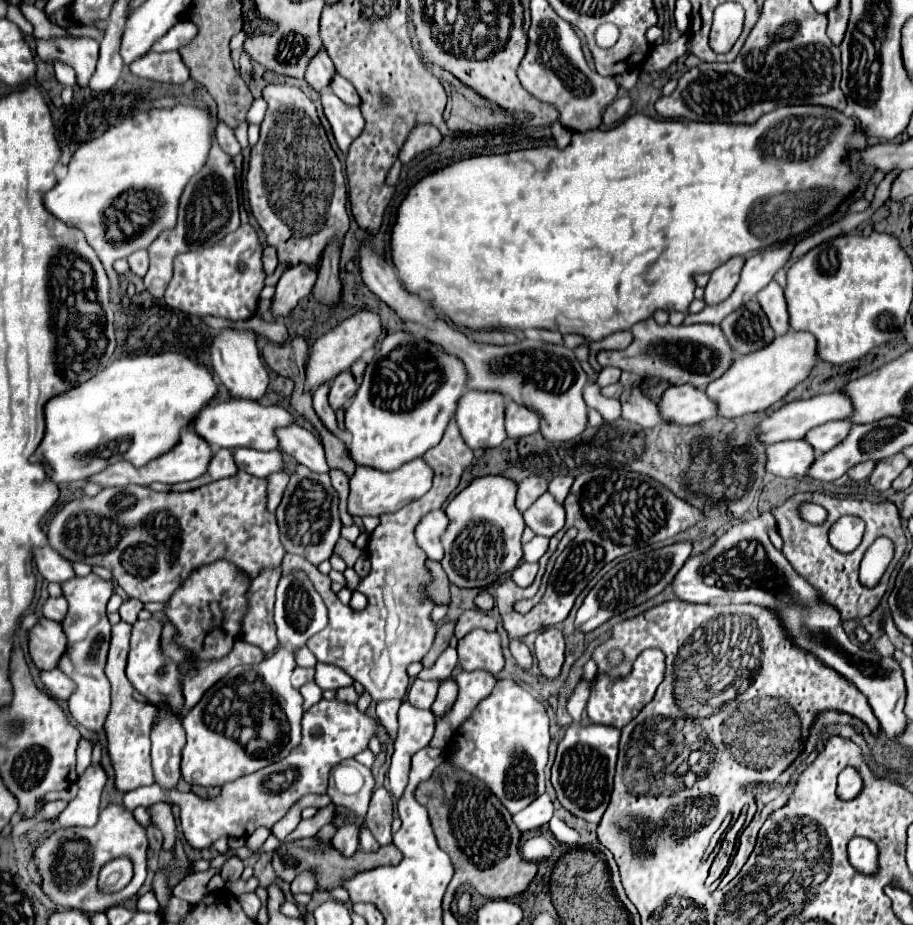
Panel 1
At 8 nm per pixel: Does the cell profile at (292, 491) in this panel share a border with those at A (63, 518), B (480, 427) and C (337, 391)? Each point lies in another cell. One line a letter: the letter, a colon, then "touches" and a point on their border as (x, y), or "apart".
A: touches (278, 533)
B: apart
C: apart

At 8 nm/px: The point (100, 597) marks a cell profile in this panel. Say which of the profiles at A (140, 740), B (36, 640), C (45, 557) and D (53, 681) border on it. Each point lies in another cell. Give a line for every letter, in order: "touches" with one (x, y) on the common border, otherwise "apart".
A: touches (107, 677)
B: touches (66, 645)
C: touches (67, 580)
D: touches (71, 679)

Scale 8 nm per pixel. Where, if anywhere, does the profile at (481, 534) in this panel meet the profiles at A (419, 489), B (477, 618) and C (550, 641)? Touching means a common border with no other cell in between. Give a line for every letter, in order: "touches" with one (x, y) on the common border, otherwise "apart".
A: apart
B: apart
C: apart

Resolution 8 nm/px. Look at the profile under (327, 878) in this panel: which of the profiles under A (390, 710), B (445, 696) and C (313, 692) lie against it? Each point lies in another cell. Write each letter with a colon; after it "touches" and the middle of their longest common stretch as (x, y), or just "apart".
A: apart
B: apart
C: apart

